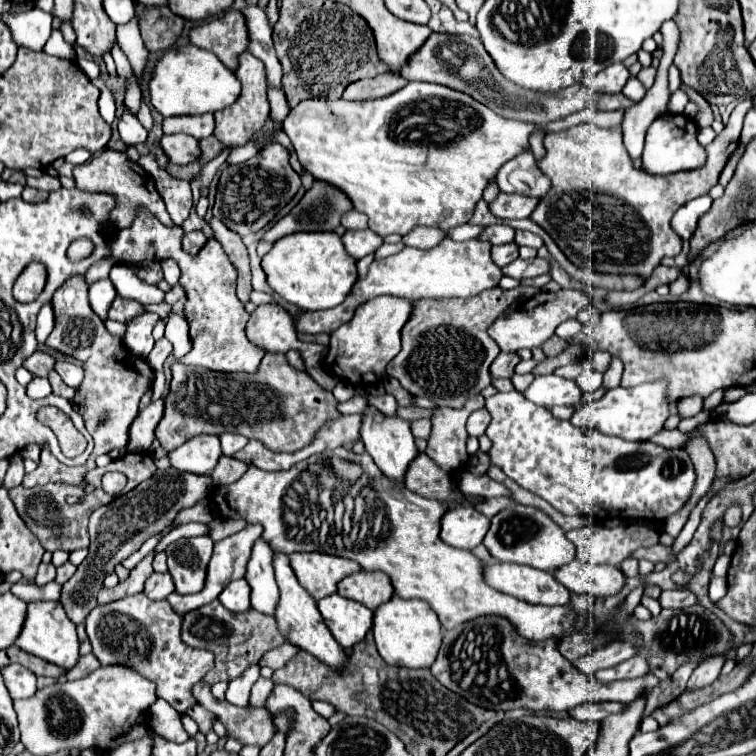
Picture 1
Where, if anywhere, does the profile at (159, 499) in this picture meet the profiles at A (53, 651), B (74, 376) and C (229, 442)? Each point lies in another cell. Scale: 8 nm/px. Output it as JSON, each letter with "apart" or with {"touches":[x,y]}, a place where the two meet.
{"A":{"touches":[66,613]},"B":"apart","C":"apart"}

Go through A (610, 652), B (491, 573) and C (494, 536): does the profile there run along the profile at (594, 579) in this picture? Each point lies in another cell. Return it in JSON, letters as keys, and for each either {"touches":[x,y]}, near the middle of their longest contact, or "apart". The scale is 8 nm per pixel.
{"A":"apart","B":{"touches":[560,583]},"C":{"touches":[562,565]}}

